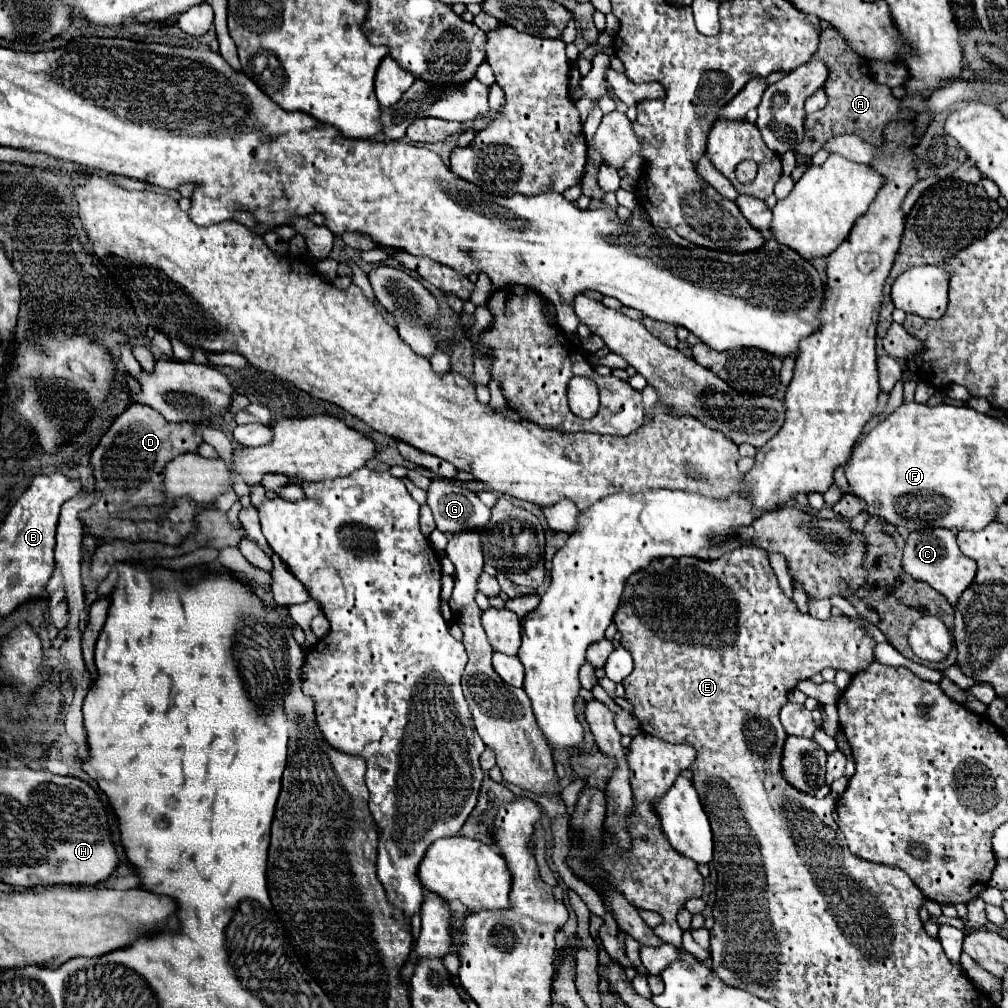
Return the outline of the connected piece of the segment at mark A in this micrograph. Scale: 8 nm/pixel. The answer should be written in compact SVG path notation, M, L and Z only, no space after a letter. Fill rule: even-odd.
M828 28L820 34L820 46L814 52L816 60L822 60L828 66L828 78L824 84L824 90L828 94L828 104L820 112L808 114L804 122L804 142L800 148L796 148L802 156L814 156L828 140L840 134L856 134L864 142L880 146L882 144L882 130L890 120L896 118L914 118L916 114L912 110L900 108L900 100L890 94L890 88L884 88L882 84L876 84L868 72L868 64L862 56L856 56L846 44L846 40L840 36L840 32L834 32L834 28ZM862 62L864 62L864 76L862 76Z

